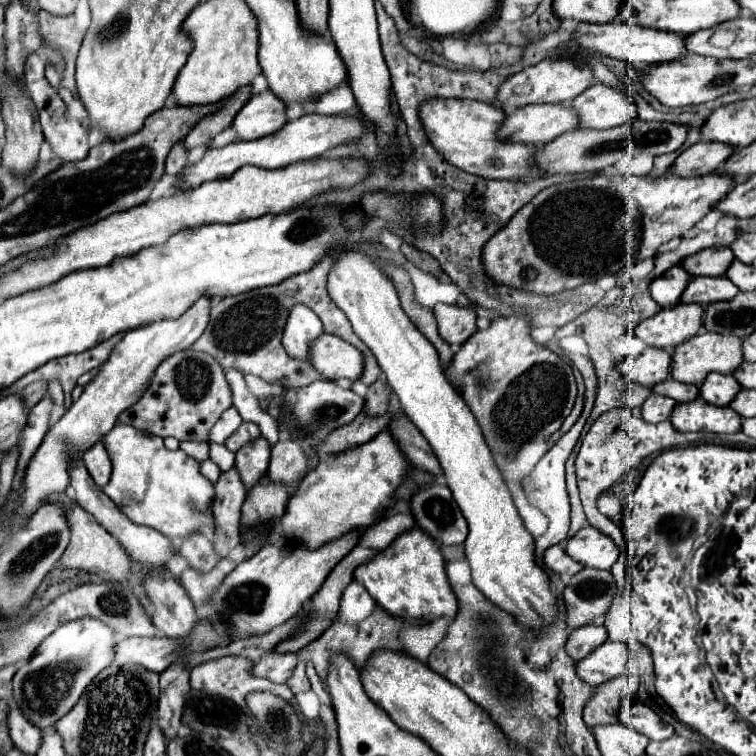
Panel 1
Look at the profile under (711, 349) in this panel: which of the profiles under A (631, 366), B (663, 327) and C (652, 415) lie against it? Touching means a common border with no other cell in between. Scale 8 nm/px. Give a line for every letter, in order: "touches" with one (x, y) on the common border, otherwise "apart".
A: touches (672, 366)
B: touches (690, 338)
C: apart

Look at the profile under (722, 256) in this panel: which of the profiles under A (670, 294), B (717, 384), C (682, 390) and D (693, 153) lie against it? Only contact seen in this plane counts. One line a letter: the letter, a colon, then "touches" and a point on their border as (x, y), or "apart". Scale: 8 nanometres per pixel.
A: touches (686, 270)
B: apart
C: apart
D: apart

